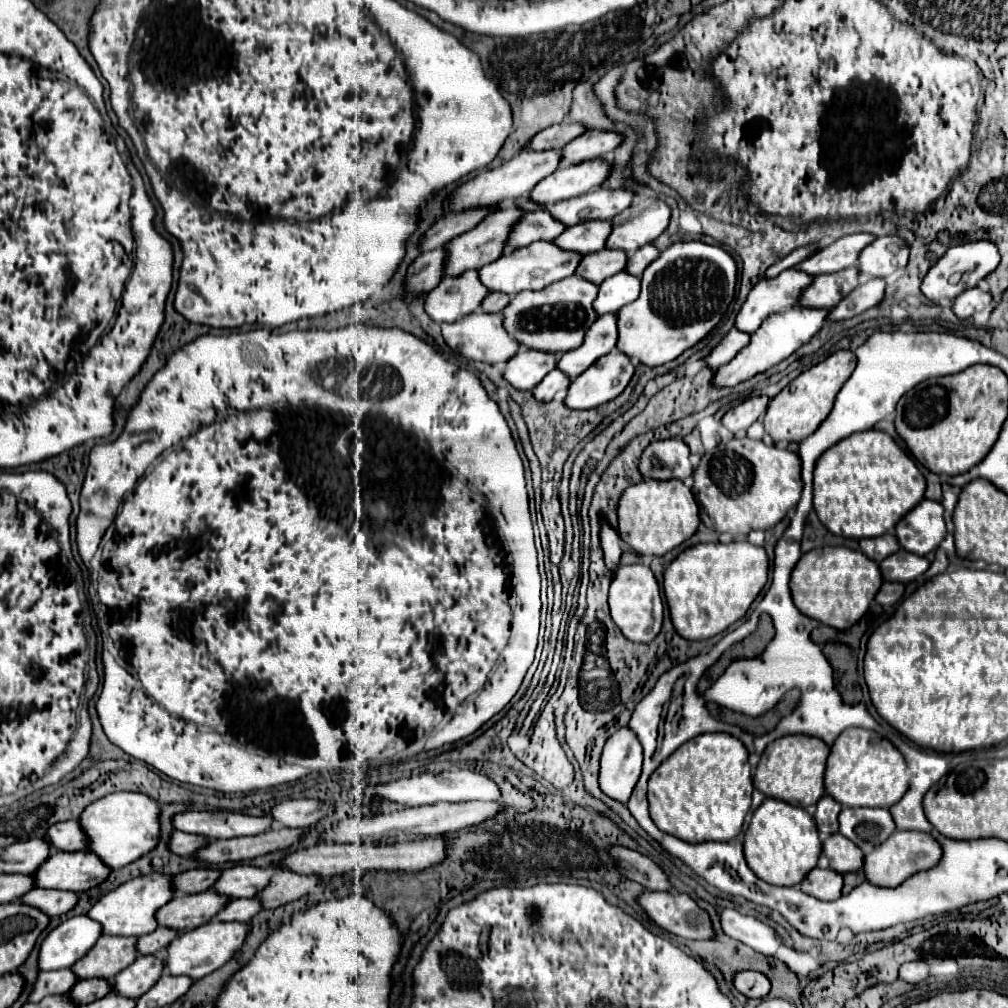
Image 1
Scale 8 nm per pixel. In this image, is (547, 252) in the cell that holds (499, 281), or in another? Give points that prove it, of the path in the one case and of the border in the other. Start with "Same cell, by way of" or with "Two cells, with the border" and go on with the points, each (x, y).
Same cell, by way of (523, 264)

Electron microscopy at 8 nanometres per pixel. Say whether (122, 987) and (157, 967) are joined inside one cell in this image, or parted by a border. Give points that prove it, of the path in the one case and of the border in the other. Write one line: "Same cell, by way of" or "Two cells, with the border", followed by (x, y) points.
Same cell, by way of (156, 970)

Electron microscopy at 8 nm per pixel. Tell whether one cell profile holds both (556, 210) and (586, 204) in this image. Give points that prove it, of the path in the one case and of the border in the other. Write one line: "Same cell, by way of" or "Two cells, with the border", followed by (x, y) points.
Same cell, by way of (571, 211)

